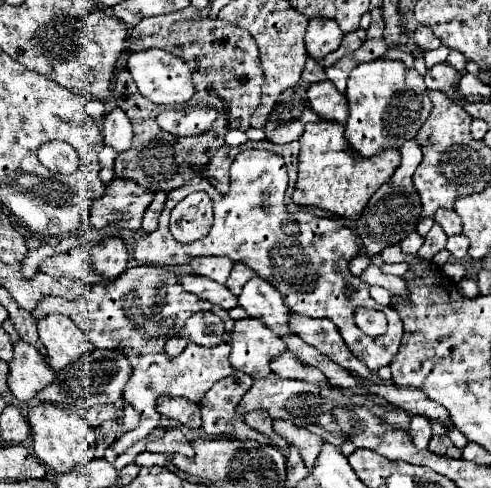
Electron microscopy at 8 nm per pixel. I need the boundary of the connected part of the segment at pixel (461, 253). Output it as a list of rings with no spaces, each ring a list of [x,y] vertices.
[[[460,234],[460,236],[450,236],[450,238],[448,238],[446,250],[448,250],[456,260],[462,260],[462,258],[468,254],[468,246],[470,246],[468,238],[466,238],[464,234]]]

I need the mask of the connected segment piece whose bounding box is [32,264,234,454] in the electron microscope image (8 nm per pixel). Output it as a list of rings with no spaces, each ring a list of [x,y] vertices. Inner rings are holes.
[[[144,266],[128,268],[120,278],[108,284],[92,286],[82,298],[70,302],[58,296],[46,296],[40,300],[32,316],[36,320],[56,312],[62,316],[68,316],[90,340],[94,348],[100,350],[118,350],[130,358],[132,376],[126,382],[126,390],[122,392],[122,400],[130,404],[140,416],[140,426],[136,430],[126,432],[118,438],[116,444],[112,444],[116,454],[126,452],[132,444],[146,438],[154,428],[160,424],[160,414],[156,412],[156,400],[162,394],[170,394],[174,398],[188,398],[192,402],[200,402],[204,394],[214,386],[214,382],[230,376],[234,368],[228,362],[230,344],[222,344],[222,348],[206,348],[198,346],[194,342],[188,344],[188,348],[178,358],[168,358],[164,352],[164,344],[168,338],[178,334],[178,330],[184,326],[186,318],[210,310],[224,322],[226,330],[234,326],[234,320],[228,316],[224,308],[218,308],[210,304],[208,300],[198,298],[196,294],[184,292],[172,276],[162,276],[164,270],[146,270]]]

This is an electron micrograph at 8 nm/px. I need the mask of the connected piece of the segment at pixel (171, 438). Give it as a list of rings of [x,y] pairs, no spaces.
[[[168,428],[160,440],[148,442],[146,450],[162,452],[162,454],[168,454],[168,456],[172,456],[172,454],[184,454],[188,458],[194,456],[194,450],[192,450],[190,442],[180,428]]]

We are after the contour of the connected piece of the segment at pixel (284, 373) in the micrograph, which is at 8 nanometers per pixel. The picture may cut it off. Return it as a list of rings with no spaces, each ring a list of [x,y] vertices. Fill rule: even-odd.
[[[286,350],[282,356],[272,358],[270,370],[272,370],[274,374],[278,374],[280,378],[294,378],[294,380],[304,380],[304,382],[312,382],[312,384],[328,382],[326,376],[324,376],[318,368],[300,362],[300,360],[298,360],[292,352],[288,352],[288,350]]]

